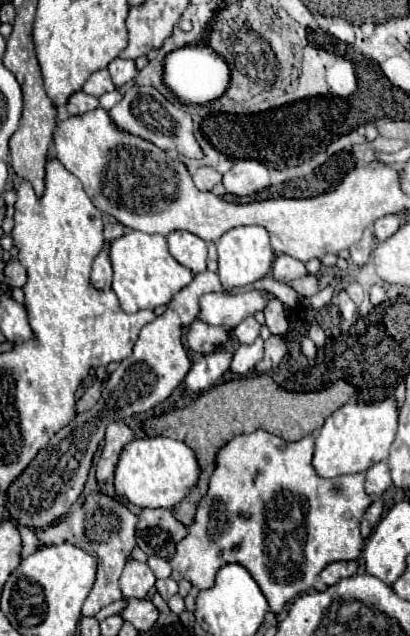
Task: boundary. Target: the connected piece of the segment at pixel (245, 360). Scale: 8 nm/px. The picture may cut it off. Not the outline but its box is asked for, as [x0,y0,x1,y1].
[229,340,263,376]

